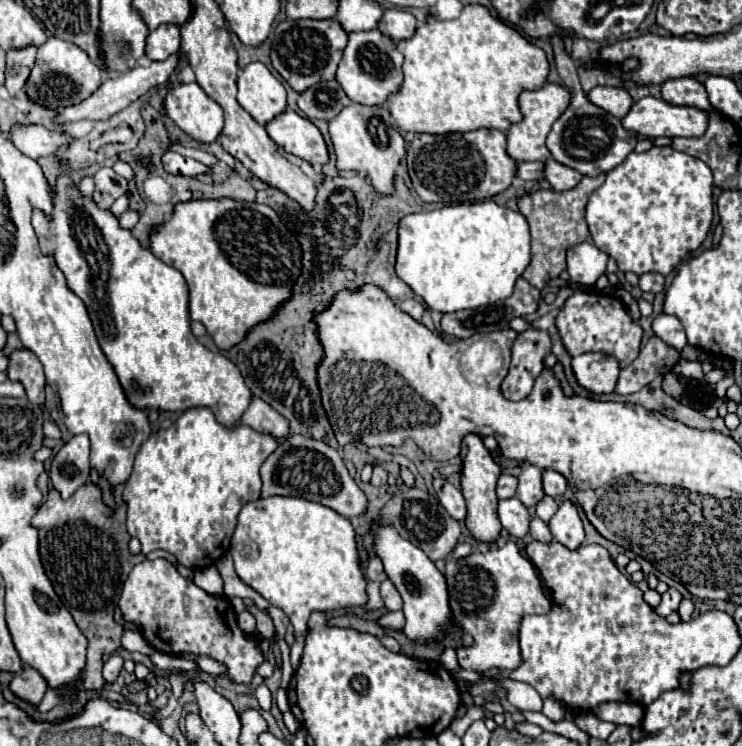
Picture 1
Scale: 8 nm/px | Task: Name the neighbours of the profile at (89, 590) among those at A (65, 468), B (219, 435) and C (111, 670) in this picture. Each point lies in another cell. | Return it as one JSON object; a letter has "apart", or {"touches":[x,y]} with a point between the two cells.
{"A":{"touches":[72,494]},"B":{"touches":[126,524]},"C":{"touches":[101,673]}}

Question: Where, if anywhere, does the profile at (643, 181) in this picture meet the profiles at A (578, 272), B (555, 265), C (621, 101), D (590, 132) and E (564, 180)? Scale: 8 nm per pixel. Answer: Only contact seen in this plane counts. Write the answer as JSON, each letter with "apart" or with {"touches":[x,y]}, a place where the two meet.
{"A":{"touches":[598,248]},"B":{"touches":[586,206]},"C":"apart","D":{"touches":[620,163]},"E":"apart"}

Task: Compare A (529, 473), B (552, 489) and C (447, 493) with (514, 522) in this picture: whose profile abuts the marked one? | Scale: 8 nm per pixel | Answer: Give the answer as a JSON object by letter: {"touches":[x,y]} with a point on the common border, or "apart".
{"A":{"touches":[521,501]},"B":"apart","C":"apart"}

